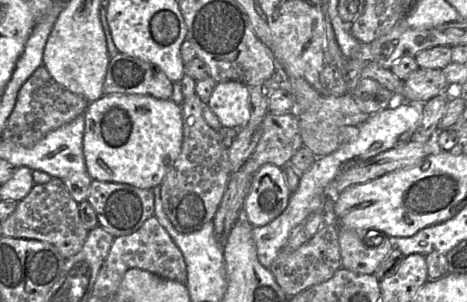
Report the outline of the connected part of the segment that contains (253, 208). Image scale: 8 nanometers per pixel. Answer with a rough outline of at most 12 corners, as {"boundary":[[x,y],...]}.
{"boundary":[[266,163],[253,175],[243,217],[264,226],[286,209],[284,170]]}

